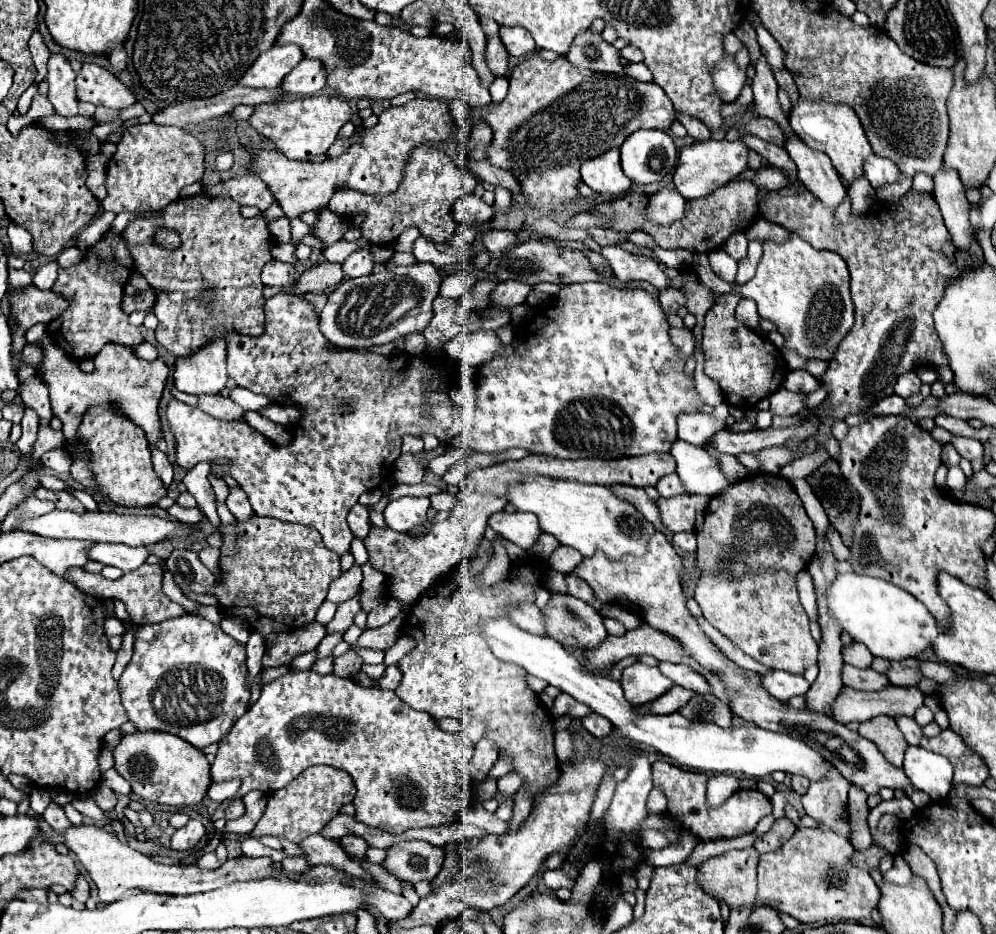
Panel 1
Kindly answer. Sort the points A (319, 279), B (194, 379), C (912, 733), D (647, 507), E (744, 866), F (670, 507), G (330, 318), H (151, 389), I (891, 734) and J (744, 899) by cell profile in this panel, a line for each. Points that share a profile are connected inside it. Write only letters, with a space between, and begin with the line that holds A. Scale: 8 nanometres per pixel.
A
B
C
D
E J
F
G
H
I

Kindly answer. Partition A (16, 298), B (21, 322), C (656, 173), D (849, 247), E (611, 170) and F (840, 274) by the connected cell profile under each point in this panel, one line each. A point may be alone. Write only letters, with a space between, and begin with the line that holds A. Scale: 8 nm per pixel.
A B
C
D
E
F

